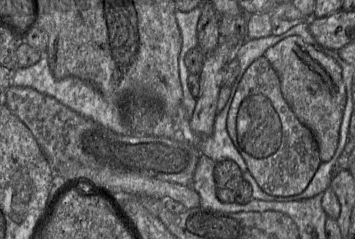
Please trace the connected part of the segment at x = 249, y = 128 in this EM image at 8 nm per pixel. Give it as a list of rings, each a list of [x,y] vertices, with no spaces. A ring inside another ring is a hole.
[[[265,56],[254,60],[244,72],[231,100],[226,128],[249,172],[260,188],[269,195],[292,196],[302,193],[322,162],[312,132],[297,119],[285,101],[281,92],[279,77]]]

